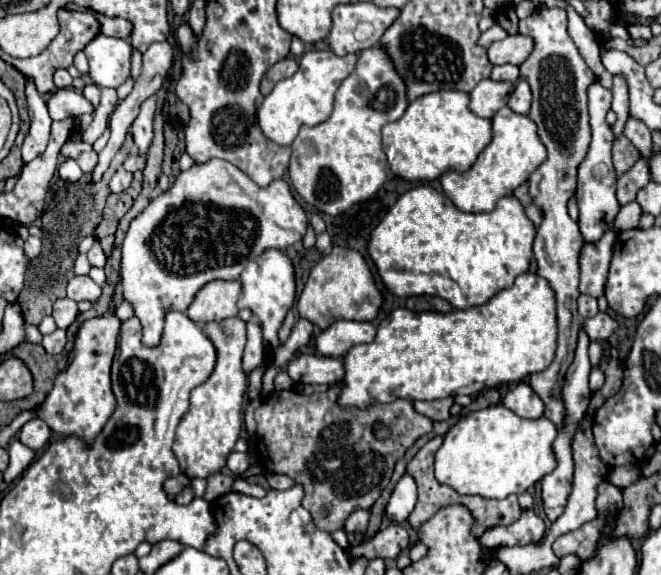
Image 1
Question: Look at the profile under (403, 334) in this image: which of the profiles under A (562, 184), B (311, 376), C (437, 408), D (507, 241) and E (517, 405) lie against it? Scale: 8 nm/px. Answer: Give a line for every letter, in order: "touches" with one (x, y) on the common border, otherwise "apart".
A: touches (556, 321)
B: touches (344, 370)
C: touches (432, 399)
D: touches (493, 295)
E: touches (519, 381)

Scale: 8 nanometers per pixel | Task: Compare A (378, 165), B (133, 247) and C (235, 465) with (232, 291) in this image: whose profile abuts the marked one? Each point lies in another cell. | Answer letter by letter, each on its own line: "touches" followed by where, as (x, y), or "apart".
A: apart
B: touches (205, 285)
C: apart

